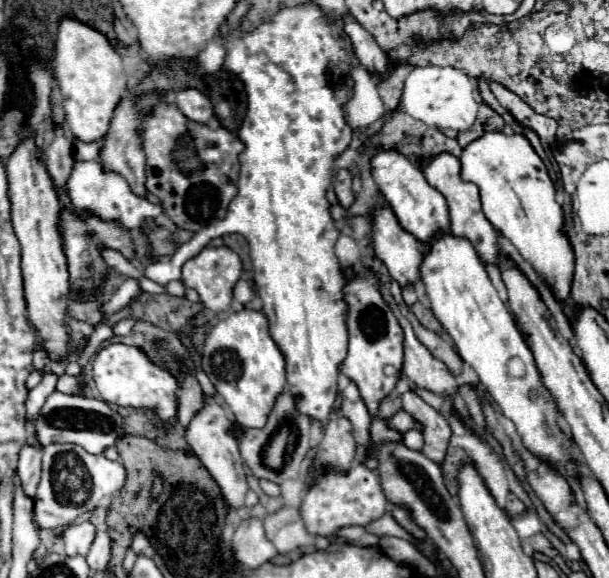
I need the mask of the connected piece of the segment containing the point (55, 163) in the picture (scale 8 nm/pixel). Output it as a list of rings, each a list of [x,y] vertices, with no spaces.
[[[55,127],[55,135],[53,135],[53,141],[47,145],[45,153],[43,153],[43,159],[45,159],[45,167],[55,183],[55,189],[57,189],[57,195],[59,195],[59,201],[61,201],[61,207],[63,209],[69,209],[69,211],[75,211],[75,207],[71,205],[71,199],[65,191],[65,183],[71,175],[71,169],[73,169],[73,155],[71,155],[71,135],[67,135],[63,131],[63,127]]]

